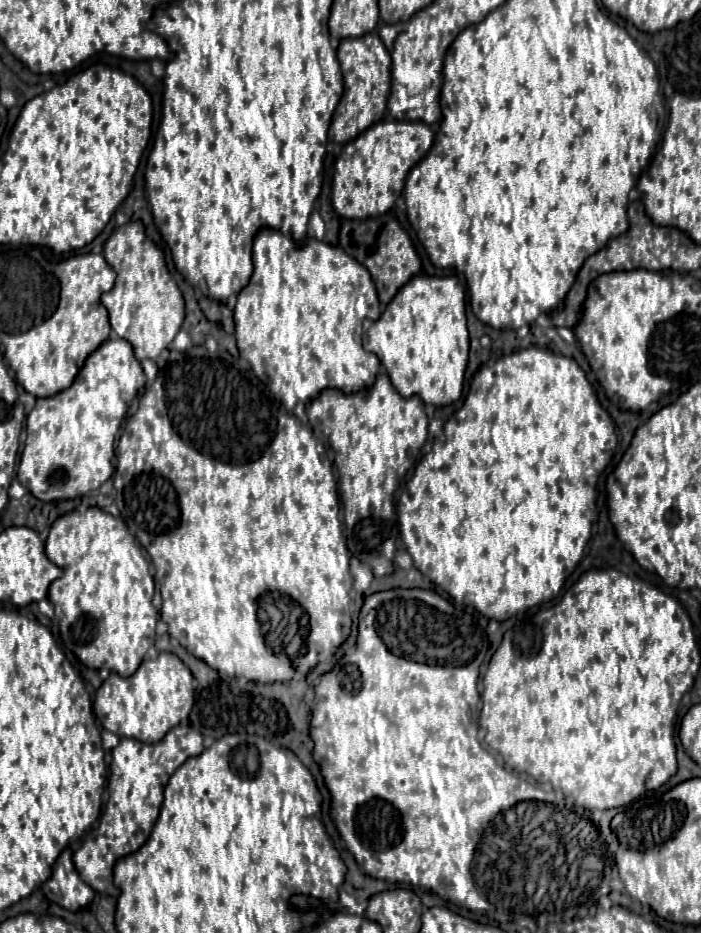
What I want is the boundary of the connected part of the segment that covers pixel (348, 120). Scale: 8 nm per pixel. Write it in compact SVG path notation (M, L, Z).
M371 32L369 36L361 36L357 40L343 40L337 48L337 58L345 80L345 92L333 114L329 138L337 144L347 144L365 132L365 128L371 128L377 120L385 118L391 94L391 56L379 34Z

